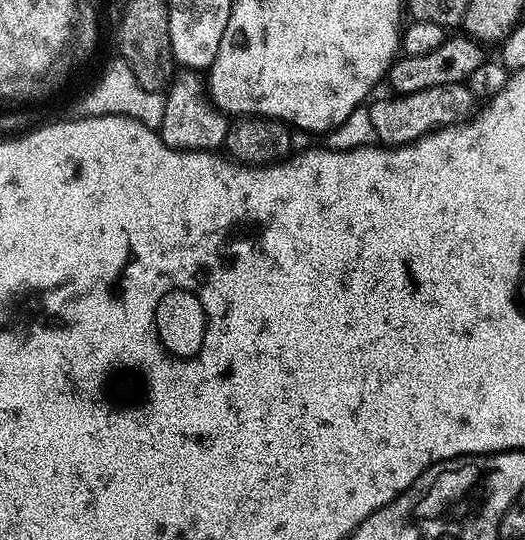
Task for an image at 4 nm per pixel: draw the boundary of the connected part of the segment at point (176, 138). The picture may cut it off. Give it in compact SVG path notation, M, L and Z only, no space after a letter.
M194 70L179 71L164 92L166 105L160 135L164 143L181 152L212 152L221 149L230 129L227 113L219 110L211 100L207 81L198 76L201 75Z

